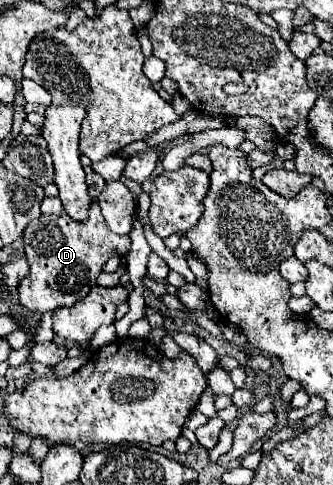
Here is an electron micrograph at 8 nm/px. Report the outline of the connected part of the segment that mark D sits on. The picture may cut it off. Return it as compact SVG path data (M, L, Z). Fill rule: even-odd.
M91 204L87 224L77 224L75 220L69 220L67 214L41 214L33 220L23 232L29 274L19 284L19 304L45 314L47 310L73 306L85 298L95 286L105 262L111 256L127 256L131 248L129 236L109 232L103 222L99 204Z

